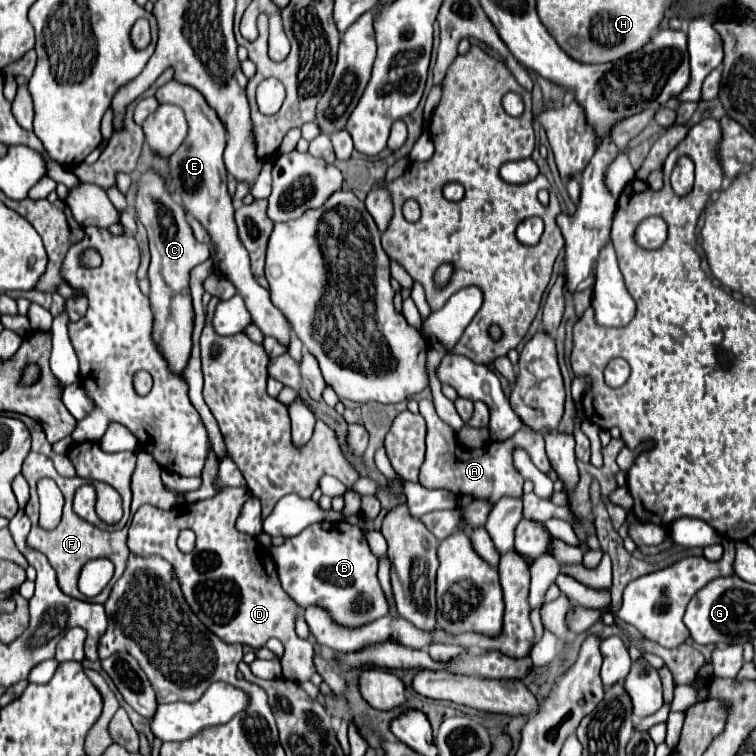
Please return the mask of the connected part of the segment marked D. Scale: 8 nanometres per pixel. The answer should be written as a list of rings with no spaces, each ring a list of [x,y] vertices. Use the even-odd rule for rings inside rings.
[[[223,488],[217,498],[207,498],[207,500],[193,502],[193,504],[179,504],[173,510],[157,510],[155,506],[145,504],[133,516],[127,546],[137,556],[145,556],[145,558],[161,556],[163,560],[169,562],[175,570],[179,584],[181,584],[183,598],[189,604],[189,608],[193,610],[193,614],[197,614],[197,618],[221,640],[247,644],[251,648],[265,646],[265,642],[269,638],[281,640],[285,646],[285,652],[281,658],[283,674],[289,680],[303,684],[303,682],[311,680],[311,676],[317,672],[313,666],[313,646],[311,646],[311,642],[301,640],[295,634],[295,620],[299,616],[299,606],[281,588],[281,582],[277,578],[277,566],[271,558],[271,552],[257,538],[253,538],[249,534],[241,534],[235,528],[235,522],[237,522],[237,516],[241,514],[241,506],[245,504],[245,498],[249,498],[247,488]],[[183,528],[191,528],[197,534],[197,546],[189,554],[183,554],[177,548],[177,536],[179,536],[179,530],[183,530]]]

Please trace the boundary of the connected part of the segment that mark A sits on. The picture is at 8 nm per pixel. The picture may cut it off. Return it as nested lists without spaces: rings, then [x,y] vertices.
[[[421,400],[419,412],[427,420],[427,452],[425,452],[425,462],[420,468],[418,481],[420,484],[425,484],[427,488],[447,488],[455,494],[471,494],[473,498],[487,498],[491,502],[497,502],[501,496],[521,496],[523,476],[513,464],[515,448],[523,448],[531,456],[531,460],[537,462],[537,468],[541,472],[551,470],[549,458],[545,454],[543,436],[537,432],[521,430],[507,440],[493,440],[483,448],[465,450],[463,446],[459,446],[455,430],[439,418],[433,400]]]

